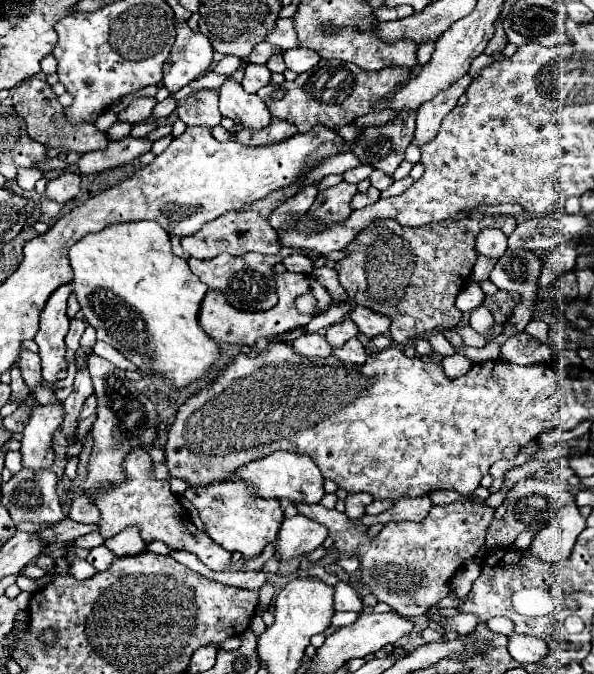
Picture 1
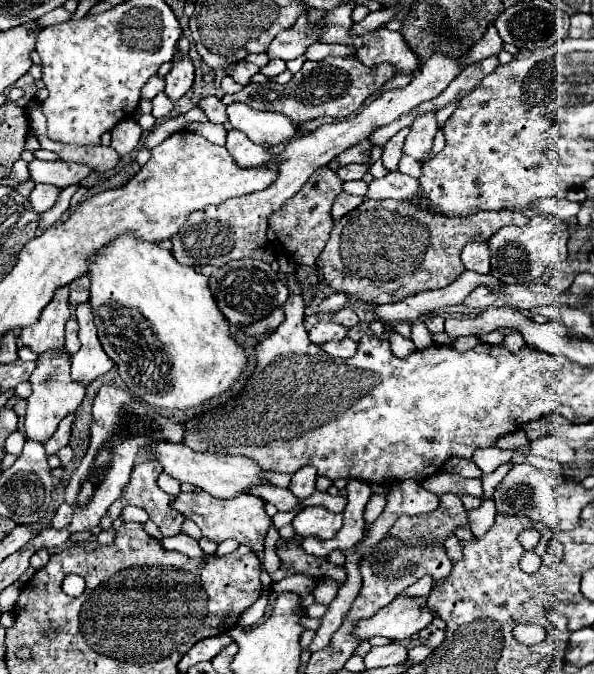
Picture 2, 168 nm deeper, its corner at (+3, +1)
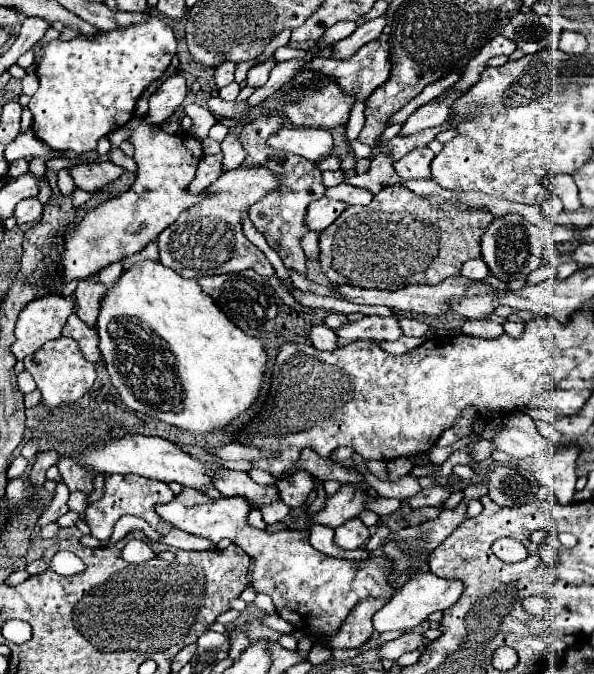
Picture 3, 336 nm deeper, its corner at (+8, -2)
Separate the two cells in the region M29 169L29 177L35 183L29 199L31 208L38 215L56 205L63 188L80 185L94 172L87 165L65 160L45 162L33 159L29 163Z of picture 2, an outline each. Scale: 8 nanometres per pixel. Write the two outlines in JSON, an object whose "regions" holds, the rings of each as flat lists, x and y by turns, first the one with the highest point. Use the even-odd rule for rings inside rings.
{"regions":[[[33,159,29,163,29,177,35,184,54,184,54,187,63,189,73,185,80,185,88,180,93,169,87,165,68,162,65,160,42,161]],[[35,184,35,188,30,192,31,208,38,215,45,210,50,210,58,202,62,189,54,187,54,184]]]}

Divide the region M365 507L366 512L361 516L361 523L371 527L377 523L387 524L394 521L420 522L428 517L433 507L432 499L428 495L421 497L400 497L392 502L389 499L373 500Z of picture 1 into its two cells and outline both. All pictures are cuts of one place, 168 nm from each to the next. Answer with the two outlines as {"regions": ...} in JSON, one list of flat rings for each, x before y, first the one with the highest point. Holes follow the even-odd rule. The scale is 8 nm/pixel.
{"regions":[[[428,495,421,497,400,497,393,502,393,506,384,513,378,515,364,514,361,516,361,523,365,527,371,527,377,523,387,524,394,521,414,521,420,522,428,517,432,509,432,499]],[[383,499,383,500,373,500,370,505,367,505,368,507,365,507,366,512,365,514,370,515,378,515,380,513,384,513,386,510,389,510,390,507,393,506,393,502,389,499]]]}

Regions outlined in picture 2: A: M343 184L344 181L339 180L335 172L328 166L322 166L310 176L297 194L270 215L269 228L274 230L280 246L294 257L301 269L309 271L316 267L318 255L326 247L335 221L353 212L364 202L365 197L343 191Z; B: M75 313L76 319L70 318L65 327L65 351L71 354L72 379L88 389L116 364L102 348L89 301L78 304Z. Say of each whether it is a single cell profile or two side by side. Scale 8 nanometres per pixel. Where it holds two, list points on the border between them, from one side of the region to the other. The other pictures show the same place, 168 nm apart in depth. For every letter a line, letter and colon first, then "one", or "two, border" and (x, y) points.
A: two, border (343, 191), (331, 204), (330, 214), (335, 220)
B: two, border (76, 319), (78, 324), (77, 338), (80, 346), (71, 355)

